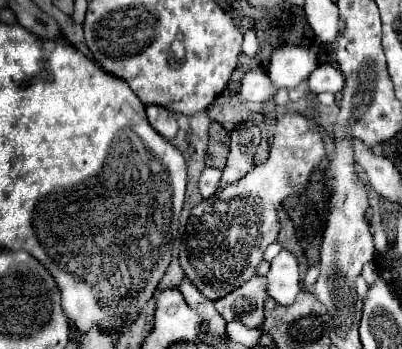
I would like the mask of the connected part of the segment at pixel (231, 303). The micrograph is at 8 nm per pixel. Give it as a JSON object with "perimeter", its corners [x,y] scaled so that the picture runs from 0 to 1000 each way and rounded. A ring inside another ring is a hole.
{"perimeter":[[[629,794],[609,817],[590,822],[555,857],[535,862],[535,885],[555,903],[560,920],[590,914],[614,937],[634,943],[654,926],[654,862],[664,851],[659,799]]]}

